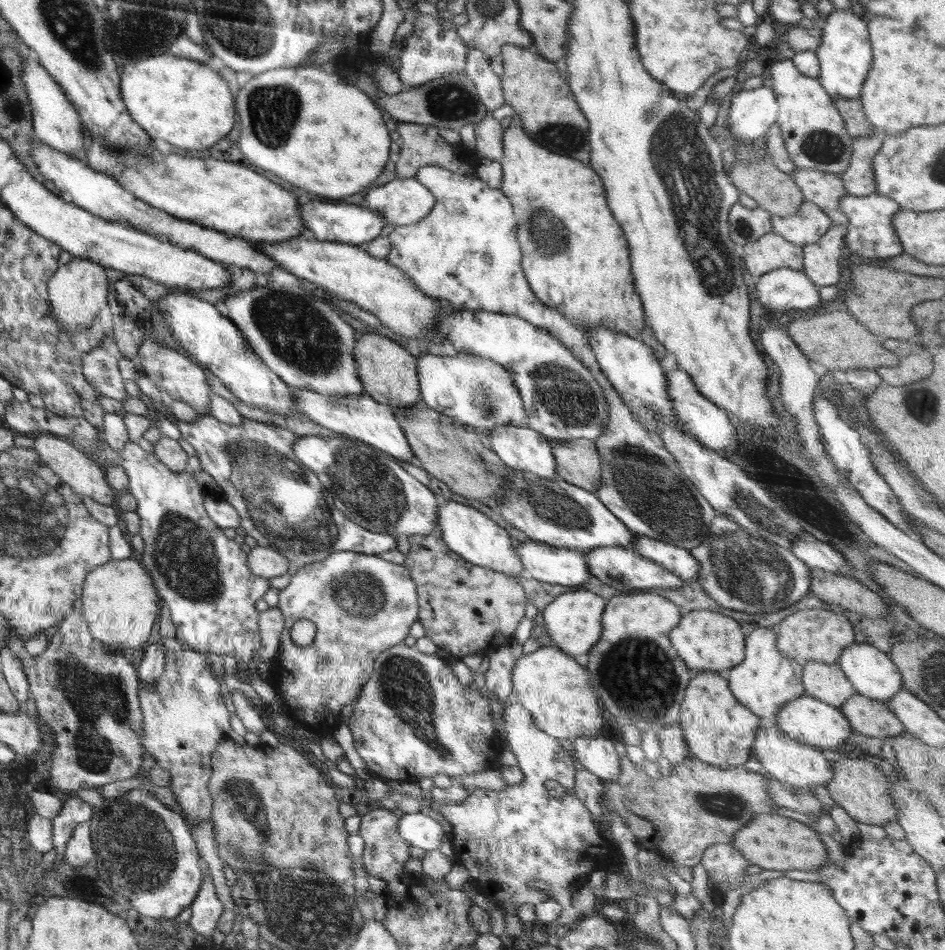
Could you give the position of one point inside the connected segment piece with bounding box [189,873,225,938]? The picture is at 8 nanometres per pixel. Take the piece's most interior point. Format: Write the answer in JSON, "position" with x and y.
{"position":[206,909]}

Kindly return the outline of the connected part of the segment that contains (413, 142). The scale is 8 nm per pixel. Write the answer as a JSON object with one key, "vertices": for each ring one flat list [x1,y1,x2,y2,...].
{"vertices":[[398,122,397,137,403,140,400,159,396,163,396,176,412,178,423,166,436,165,450,172,464,175,467,166,454,157,454,147,432,125]]}

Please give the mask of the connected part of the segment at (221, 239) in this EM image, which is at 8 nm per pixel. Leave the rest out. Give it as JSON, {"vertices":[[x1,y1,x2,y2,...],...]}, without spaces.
{"vertices":[[32,140,30,145,30,154,34,162,37,164,38,170,47,178,56,184,57,188,62,192,67,192,72,197,72,203,79,207,85,207,86,210,90,211,91,214,97,215,99,218,115,220,115,223,128,223,130,227,134,227,138,231,146,231,148,235,155,236,160,239,161,236,167,238,167,242,185,249,194,249,198,254,215,260,217,263,223,264,234,264,242,268,252,270,252,272,261,272,262,274,270,273,272,268,276,268,277,264,271,258,268,258,267,254,262,251,255,249,253,244,239,237,228,236,227,234,214,231,210,228,204,228,195,224,194,222,176,218,170,216,163,210,154,208,150,204,145,203,143,200,138,200,131,192,128,192,114,177,107,175,103,172,95,171,90,165,88,165,84,159,68,157,65,153,58,152,48,145,38,141]]}

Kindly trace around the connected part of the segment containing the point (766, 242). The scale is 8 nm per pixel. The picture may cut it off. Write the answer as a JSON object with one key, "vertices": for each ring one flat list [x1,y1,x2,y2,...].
{"vertices":[[774,232,749,242,742,250,741,263,756,279,782,267,803,270,803,245,795,245]]}

